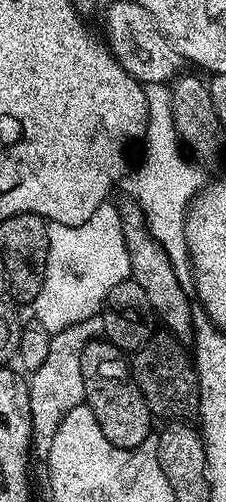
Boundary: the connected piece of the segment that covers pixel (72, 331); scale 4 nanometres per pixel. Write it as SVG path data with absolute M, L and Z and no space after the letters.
M95 316L52 334L49 354L28 380L32 450L35 457L45 461L53 447L53 436L69 410L84 402L84 377L81 375L81 355L85 345L104 336L102 316Z

